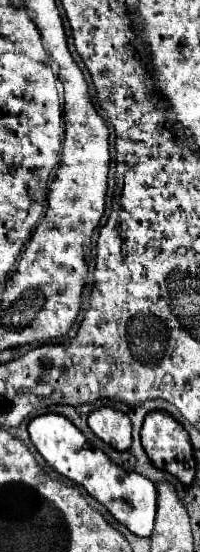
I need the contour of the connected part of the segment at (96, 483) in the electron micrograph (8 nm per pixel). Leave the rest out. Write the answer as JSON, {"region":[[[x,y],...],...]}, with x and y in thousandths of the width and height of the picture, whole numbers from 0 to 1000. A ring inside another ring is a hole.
{"region":[[[205,750],[165,757],[145,768],[145,790],[165,808],[275,855],[415,880],[445,899],[505,909],[555,928],[555,935],[635,960],[685,971],[755,971],[785,928],[785,880],[755,870],[675,855],[625,855],[515,819],[455,815],[435,793],[305,750]]]}

